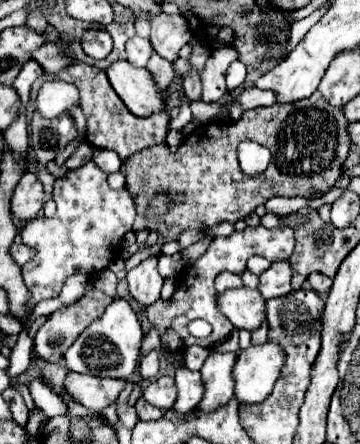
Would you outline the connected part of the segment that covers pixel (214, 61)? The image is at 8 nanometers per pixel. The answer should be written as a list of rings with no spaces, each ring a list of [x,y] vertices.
[[[223,46],[223,48],[211,52],[211,56],[207,60],[207,68],[201,76],[201,80],[203,80],[203,96],[201,98],[205,102],[215,102],[227,92],[225,70],[233,60],[237,60],[237,50],[233,46]]]

